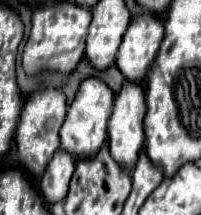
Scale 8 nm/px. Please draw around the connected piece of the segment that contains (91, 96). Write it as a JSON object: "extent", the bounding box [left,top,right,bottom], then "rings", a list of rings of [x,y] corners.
{"extent":[61,78,113,158],"rings":[[[85,78],[81,84],[79,84],[79,90],[77,90],[77,96],[75,100],[71,102],[69,110],[67,110],[67,116],[65,116],[65,122],[61,126],[61,148],[75,154],[77,158],[81,156],[91,156],[95,154],[105,142],[107,142],[107,120],[111,116],[111,108],[113,108],[113,90],[99,78]]]}

